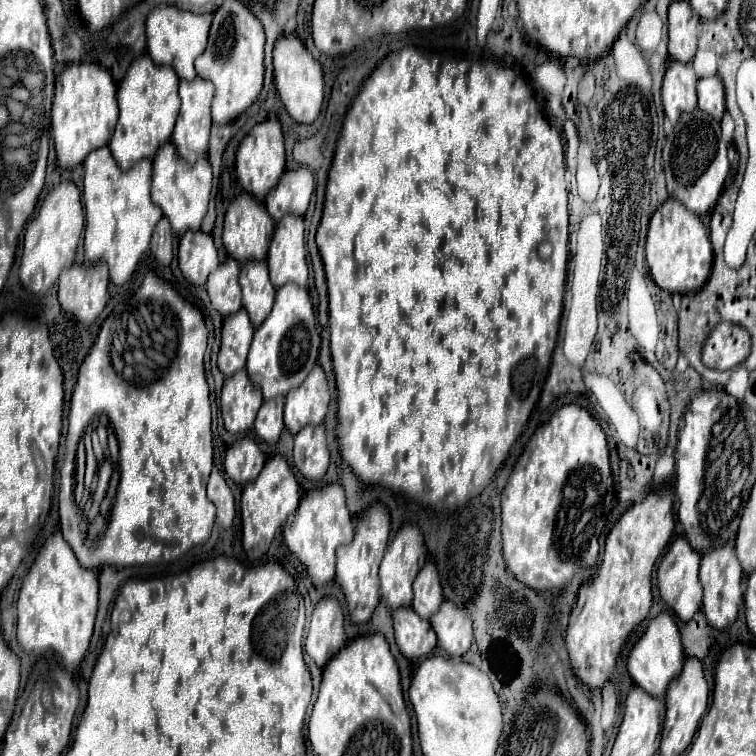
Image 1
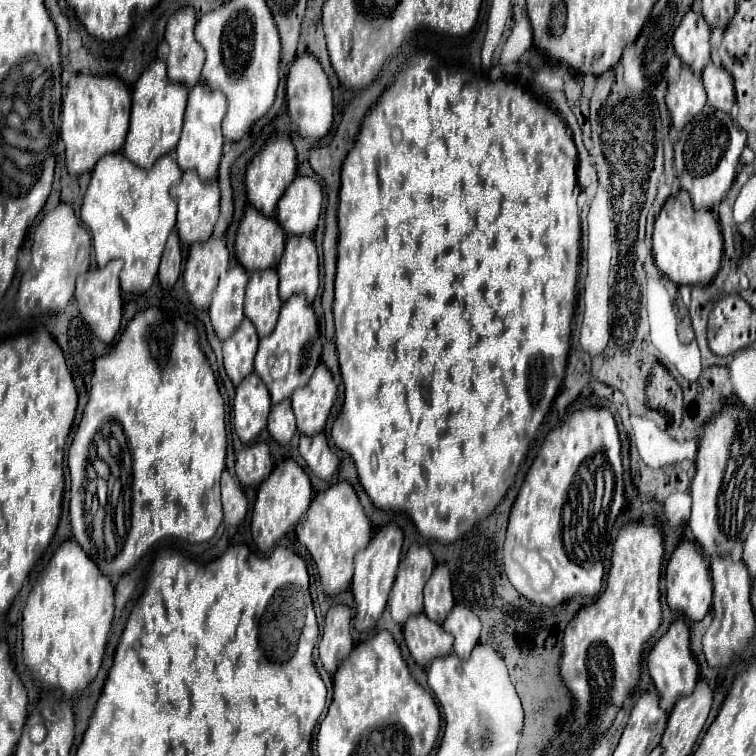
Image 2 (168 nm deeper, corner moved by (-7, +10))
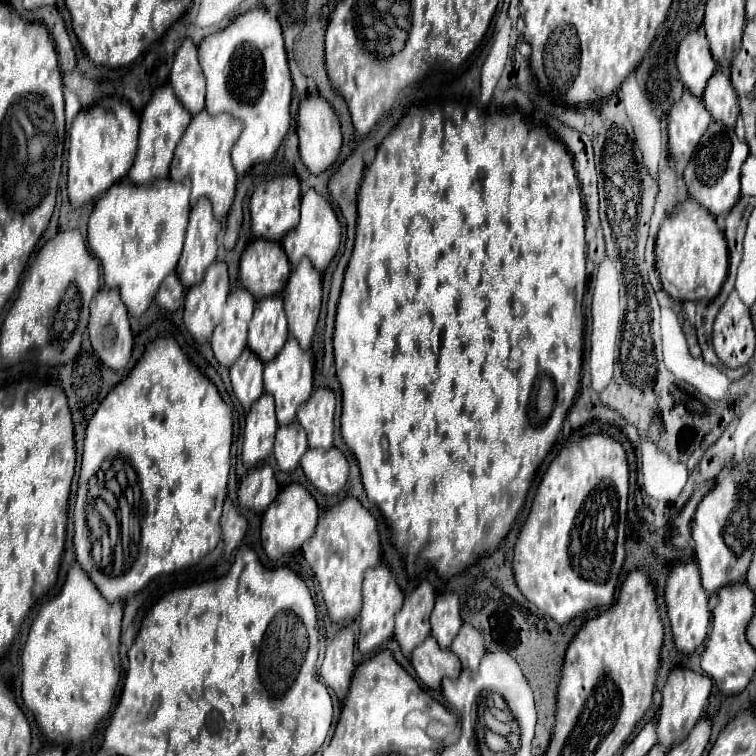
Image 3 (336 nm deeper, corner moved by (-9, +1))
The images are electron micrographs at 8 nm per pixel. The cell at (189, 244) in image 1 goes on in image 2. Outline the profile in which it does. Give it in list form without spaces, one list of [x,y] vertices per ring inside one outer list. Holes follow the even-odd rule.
[[[209,237],[209,241],[193,243],[189,247],[183,283],[189,295],[189,301],[197,309],[209,309],[211,293],[217,287],[219,275],[227,269],[229,251],[225,239]]]

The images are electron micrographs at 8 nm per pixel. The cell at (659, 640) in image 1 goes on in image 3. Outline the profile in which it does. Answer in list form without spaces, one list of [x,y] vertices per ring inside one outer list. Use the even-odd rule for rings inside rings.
[[[675,668],[669,674],[667,684],[663,688],[663,704],[661,704],[659,722],[657,722],[659,744],[665,750],[669,750],[671,746],[675,746],[683,738],[687,738],[691,728],[701,720],[703,710],[705,710],[707,700],[709,700],[709,694],[711,694],[711,688],[713,688],[713,682],[711,682],[711,678],[707,678],[707,674],[689,672],[687,668]]]

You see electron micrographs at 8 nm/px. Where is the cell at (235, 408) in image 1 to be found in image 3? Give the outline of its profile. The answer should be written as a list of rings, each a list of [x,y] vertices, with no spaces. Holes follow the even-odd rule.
[[[263,394],[259,402],[255,402],[247,412],[247,424],[243,432],[243,464],[247,468],[263,464],[265,458],[273,452],[275,430],[277,418],[273,398]]]

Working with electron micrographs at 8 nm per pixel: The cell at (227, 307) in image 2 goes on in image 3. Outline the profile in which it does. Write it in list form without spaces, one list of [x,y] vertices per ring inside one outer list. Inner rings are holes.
[[[233,290],[225,304],[225,316],[221,326],[215,328],[211,348],[219,364],[231,366],[247,346],[247,326],[253,318],[255,298],[247,290]]]

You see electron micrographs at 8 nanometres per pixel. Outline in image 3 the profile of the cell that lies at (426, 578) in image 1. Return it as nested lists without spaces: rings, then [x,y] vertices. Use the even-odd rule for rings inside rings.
[[[453,592],[439,594],[435,608],[431,612],[431,634],[437,638],[441,648],[449,648],[453,638],[461,628],[461,614],[459,614],[459,598]]]

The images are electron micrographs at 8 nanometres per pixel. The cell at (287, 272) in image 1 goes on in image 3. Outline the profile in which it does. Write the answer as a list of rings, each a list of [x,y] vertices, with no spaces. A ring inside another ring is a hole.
[[[307,258],[291,272],[283,292],[289,334],[303,350],[311,350],[321,310],[321,276]]]

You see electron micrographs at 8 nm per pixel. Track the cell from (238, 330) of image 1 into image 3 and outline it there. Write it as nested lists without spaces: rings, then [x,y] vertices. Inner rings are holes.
[[[245,348],[229,372],[237,400],[245,410],[249,410],[251,404],[263,394],[263,362],[249,348]]]

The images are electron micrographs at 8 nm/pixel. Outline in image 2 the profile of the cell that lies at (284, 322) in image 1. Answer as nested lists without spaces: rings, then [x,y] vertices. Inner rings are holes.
[[[291,297],[287,303],[283,303],[283,307],[279,311],[279,321],[277,321],[273,333],[259,341],[259,351],[255,355],[255,373],[261,377],[261,381],[265,381],[265,387],[269,389],[273,403],[279,403],[279,401],[291,397],[297,387],[303,387],[311,379],[311,375],[321,359],[321,347],[323,347],[323,341],[321,341],[319,323],[313,313],[313,307],[305,301],[305,297]],[[269,357],[275,357],[279,361],[283,359],[287,363],[287,371],[281,379],[273,379],[269,365],[267,365]]]

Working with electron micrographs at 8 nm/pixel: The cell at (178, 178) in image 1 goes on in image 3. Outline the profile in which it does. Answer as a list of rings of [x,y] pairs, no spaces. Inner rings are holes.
[[[205,198],[191,208],[185,248],[177,264],[177,274],[185,290],[193,284],[199,284],[207,268],[215,262],[219,226],[221,224],[213,216],[211,202],[207,202]]]

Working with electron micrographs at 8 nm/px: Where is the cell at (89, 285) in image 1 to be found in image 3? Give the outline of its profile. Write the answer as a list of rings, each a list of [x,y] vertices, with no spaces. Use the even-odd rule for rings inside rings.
[[[101,290],[91,302],[91,316],[89,316],[89,338],[95,354],[103,362],[103,366],[111,370],[123,370],[129,364],[131,350],[133,350],[133,332],[127,322],[127,312],[119,312],[121,296],[117,290]]]

